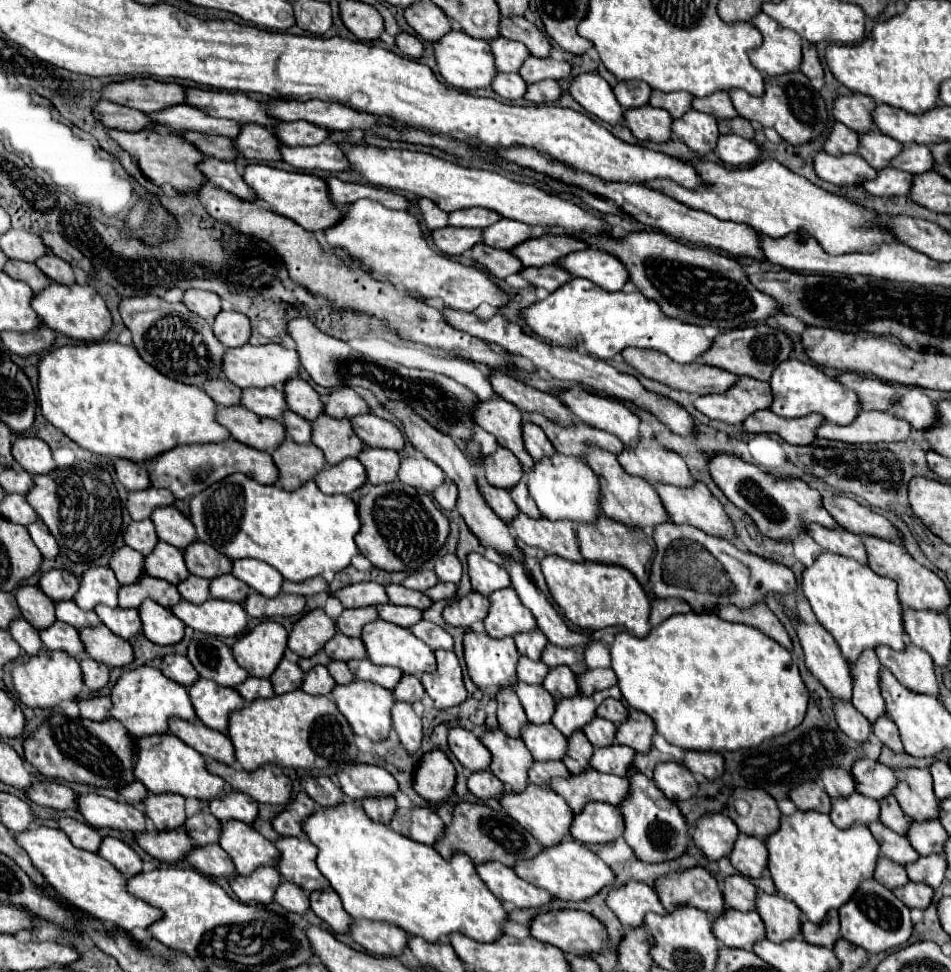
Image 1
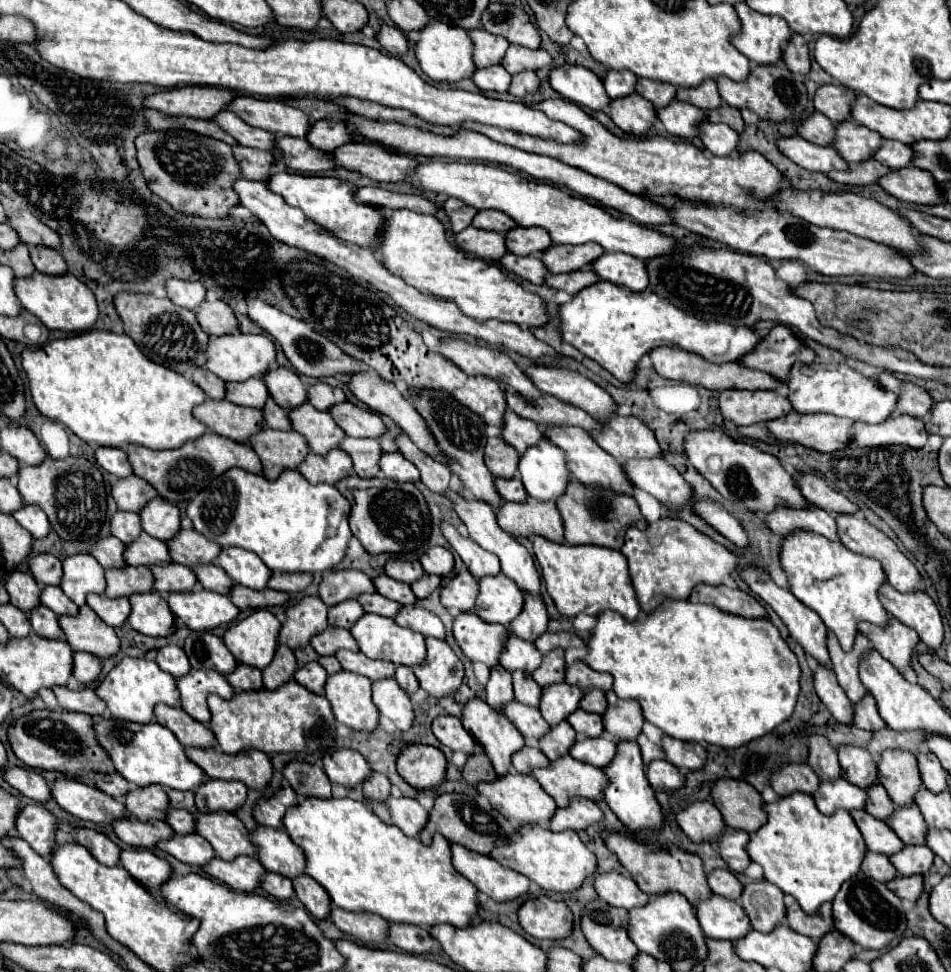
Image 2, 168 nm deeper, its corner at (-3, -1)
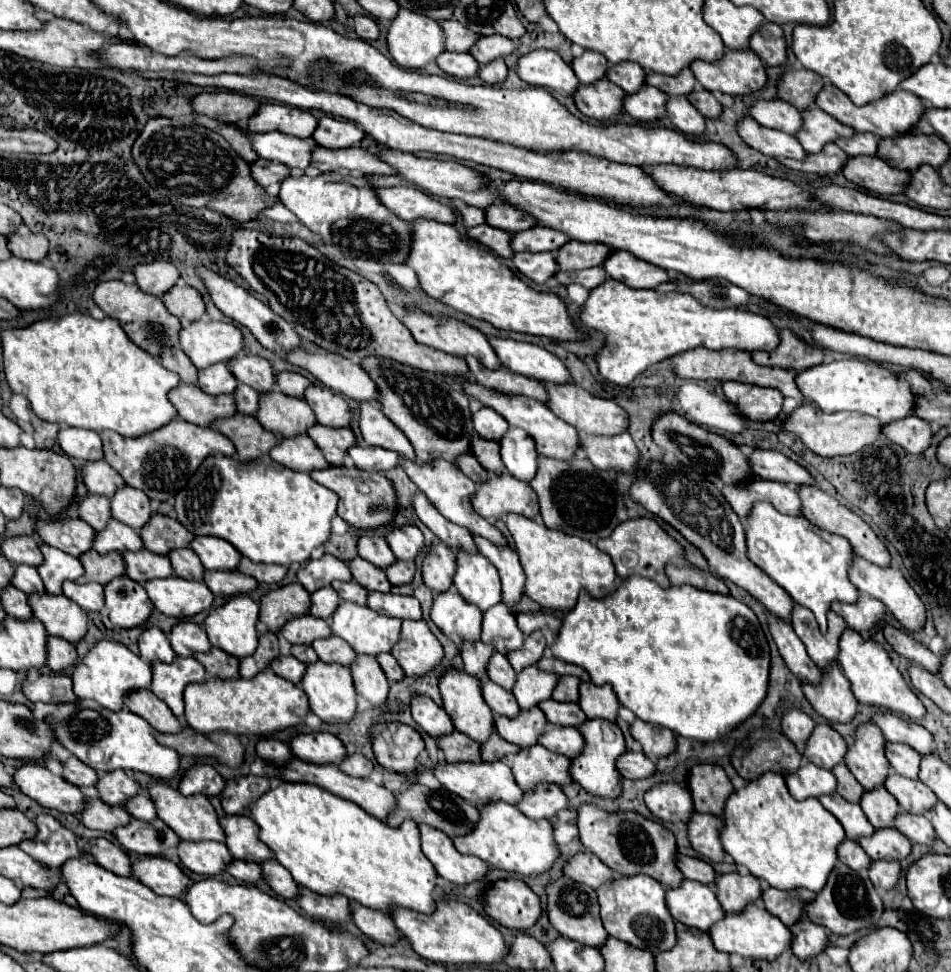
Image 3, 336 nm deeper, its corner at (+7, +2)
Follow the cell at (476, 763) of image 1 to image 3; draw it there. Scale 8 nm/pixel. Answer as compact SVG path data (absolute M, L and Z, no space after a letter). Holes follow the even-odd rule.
M414 694L410 700L412 706L412 718L434 738L440 738L442 734L454 730L450 716L446 714L446 710L438 704L434 704L432 698L422 696L422 694Z

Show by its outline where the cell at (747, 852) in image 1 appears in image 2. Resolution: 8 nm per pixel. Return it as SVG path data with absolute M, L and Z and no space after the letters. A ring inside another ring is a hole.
M726 829L720 839L718 839L718 845L720 845L720 855L722 859L728 863L730 871L734 873L744 873L746 867L750 865L750 855L746 853L746 845L750 841L750 835L744 833L744 831L738 831L738 829Z

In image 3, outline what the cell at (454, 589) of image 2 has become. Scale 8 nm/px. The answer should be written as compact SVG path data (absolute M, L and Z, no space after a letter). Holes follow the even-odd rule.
M434 540L430 552L422 562L422 578L434 592L448 590L454 578L454 550L450 550L440 540Z

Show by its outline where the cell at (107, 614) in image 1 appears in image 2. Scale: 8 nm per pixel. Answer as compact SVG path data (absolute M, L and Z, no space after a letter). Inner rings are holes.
M88 595L88 601L86 601L96 613L98 617L110 625L110 627L120 627L128 621L130 617L130 601L124 599L124 597L116 597L116 599L108 599L104 595Z

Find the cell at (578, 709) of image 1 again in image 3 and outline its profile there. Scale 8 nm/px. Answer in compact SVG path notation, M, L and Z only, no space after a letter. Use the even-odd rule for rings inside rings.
M528 666L516 674L512 694L518 706L522 710L528 710L530 706L538 706L538 702L548 700L552 696L556 682L558 682L556 674L542 672L536 666Z

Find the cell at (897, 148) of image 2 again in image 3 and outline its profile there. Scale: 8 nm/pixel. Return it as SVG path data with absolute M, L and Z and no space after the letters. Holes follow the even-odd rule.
M854 134L854 138L840 138L840 140L836 140L836 144L842 150L846 150L848 156L860 156L860 154L874 156L878 140L880 138L874 134Z

